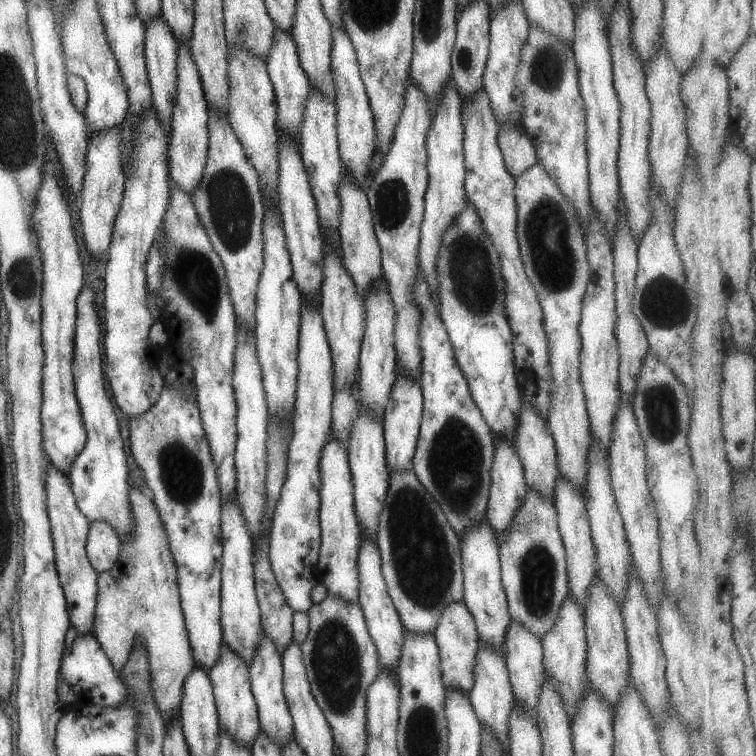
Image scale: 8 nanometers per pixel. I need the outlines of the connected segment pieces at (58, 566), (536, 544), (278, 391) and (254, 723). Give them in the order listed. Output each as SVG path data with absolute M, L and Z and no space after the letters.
M47 462L47 466L45 466L43 486L45 486L45 512L47 512L49 520L54 566L67 602L69 623L78 634L90 634L97 594L97 573L91 567L85 550L86 535L90 522L77 509L66 474L59 472L59 468L55 468L51 462Z
M528 488L524 502L520 504L510 528L498 543L498 560L500 579L510 618L515 623L523 625L531 634L541 638L556 621L558 608L566 597L565 595L568 594L564 547L558 534L556 511L553 504L546 502L546 499Z
M263 186L259 190L263 206L263 269L261 270L255 294L255 352L261 368L261 382L265 390L267 415L281 414L293 409L295 382L297 377L297 336L299 336L299 308L301 299L291 271L289 250L285 246L285 234L279 215L276 198Z
M221 642L217 661L208 669L208 678L211 682L219 726L223 726L225 732L233 738L233 742L250 748L259 734L260 724L256 703L250 691L248 663L232 652L225 642Z

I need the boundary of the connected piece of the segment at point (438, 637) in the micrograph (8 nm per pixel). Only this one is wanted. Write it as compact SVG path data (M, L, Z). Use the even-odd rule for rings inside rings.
M461 603L447 604L443 612L439 614L437 626L432 636L439 650L439 667L441 668L441 683L444 688L451 691L460 691L464 695L472 687L474 682L473 671L476 650L478 647L478 634L475 623L467 607Z

